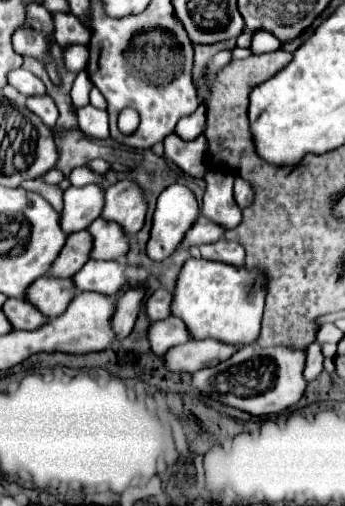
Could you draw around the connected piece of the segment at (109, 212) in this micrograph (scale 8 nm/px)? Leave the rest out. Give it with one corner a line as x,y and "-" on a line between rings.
123,179
107,187
105,207
101,213
103,219
117,221
123,225
127,235
135,235
143,227
145,215
147,215
147,201
143,189
135,181

